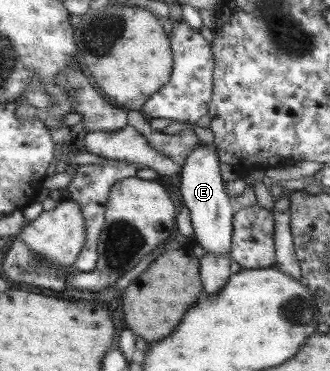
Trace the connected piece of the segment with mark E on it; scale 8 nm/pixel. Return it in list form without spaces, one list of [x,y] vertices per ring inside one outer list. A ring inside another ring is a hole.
[[[197,144],[181,166],[179,195],[189,210],[194,242],[207,254],[227,254],[230,251],[233,209],[219,174],[219,161],[213,145]]]

